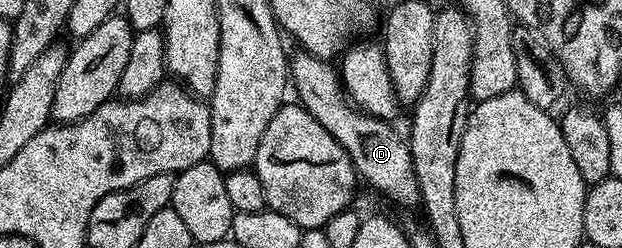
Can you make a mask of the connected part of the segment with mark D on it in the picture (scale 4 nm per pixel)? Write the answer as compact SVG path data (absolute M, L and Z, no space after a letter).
M305 51L295 54L288 61L288 81L293 96L295 93L298 96L295 97L297 104L303 105L312 119L316 119L316 123L320 123L324 131L328 131L328 135L332 135L336 143L348 151L355 174L398 205L421 206L420 187L416 183L416 171L407 138L403 134L401 137L391 122L363 113L357 105L351 103L342 87L339 70L335 66L333 69L330 66L333 64L327 58L314 57Z

